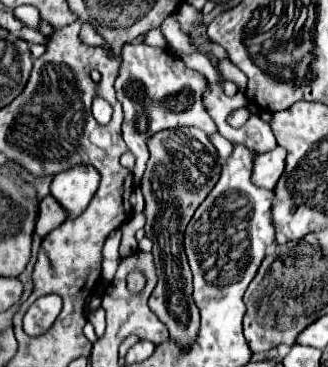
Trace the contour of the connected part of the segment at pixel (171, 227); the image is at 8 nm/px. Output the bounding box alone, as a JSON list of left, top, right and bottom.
[142,128,220,346]

